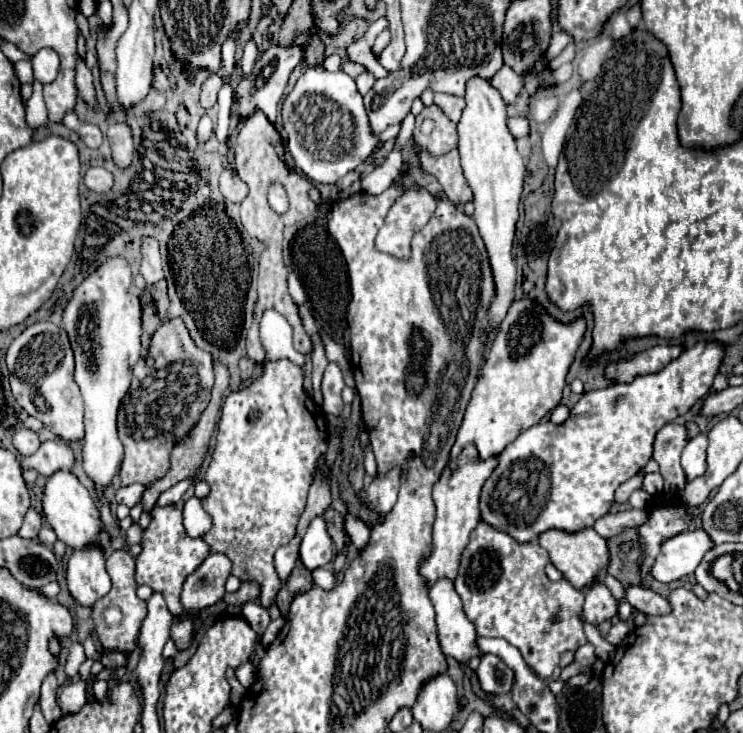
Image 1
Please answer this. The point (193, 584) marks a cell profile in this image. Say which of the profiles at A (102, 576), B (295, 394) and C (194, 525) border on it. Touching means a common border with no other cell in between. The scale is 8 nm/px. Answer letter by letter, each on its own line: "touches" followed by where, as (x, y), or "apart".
A: apart
B: touches (225, 555)
C: apart

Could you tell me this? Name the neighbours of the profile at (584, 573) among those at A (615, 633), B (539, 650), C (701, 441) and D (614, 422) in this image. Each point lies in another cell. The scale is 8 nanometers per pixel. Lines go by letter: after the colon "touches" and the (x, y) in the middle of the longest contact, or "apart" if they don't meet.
A: apart
B: touches (571, 583)
C: apart
D: touches (562, 529)

